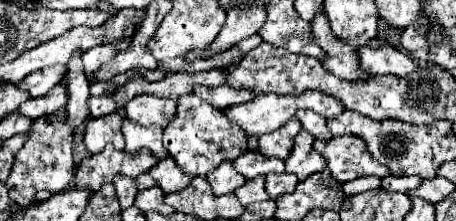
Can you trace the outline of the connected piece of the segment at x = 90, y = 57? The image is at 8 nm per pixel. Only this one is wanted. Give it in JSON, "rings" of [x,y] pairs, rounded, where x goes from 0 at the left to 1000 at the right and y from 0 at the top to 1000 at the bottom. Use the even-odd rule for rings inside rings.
{"rings":[[[270,181],[270,190],[257,190],[257,199],[208,208],[208,217],[191,226],[191,235],[178,253],[178,271],[182,271],[182,299],[186,299],[186,335],[191,335],[195,371],[204,371],[204,362],[208,362],[204,326],[208,326],[208,317],[213,317],[221,290],[239,281],[239,271],[252,253],[252,235],[257,235],[257,226],[274,226],[279,208],[283,208],[283,181]]]}

